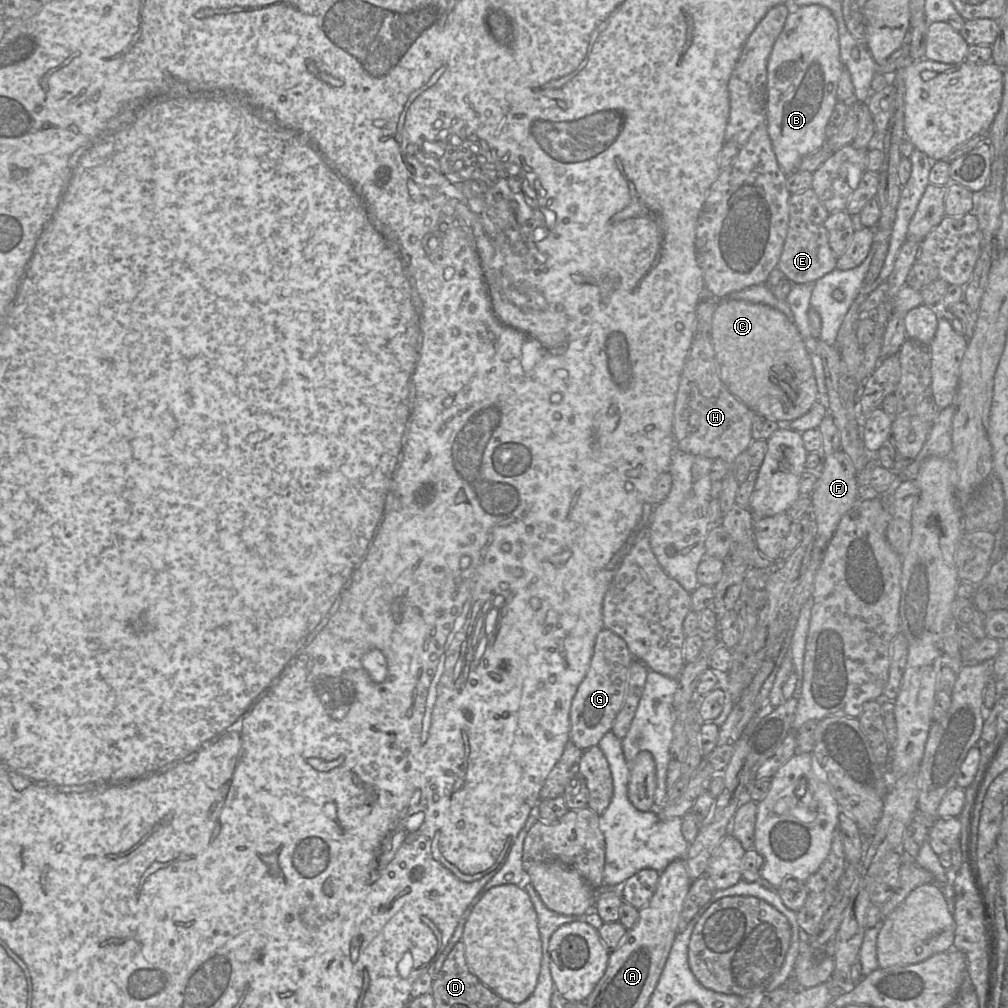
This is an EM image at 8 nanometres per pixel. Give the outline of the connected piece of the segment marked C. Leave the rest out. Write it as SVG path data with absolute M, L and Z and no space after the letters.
M728 298L718 300L712 318L711 338L718 374L727 390L756 415L781 425L787 425L807 413L818 401L818 390L804 338L795 322L791 322L781 311L767 305Z

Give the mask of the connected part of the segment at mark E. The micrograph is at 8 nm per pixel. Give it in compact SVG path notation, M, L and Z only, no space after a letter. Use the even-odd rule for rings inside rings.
M810 187L790 195L789 225L778 269L793 284L812 283L836 269L837 259L828 243L825 221L830 214Z

